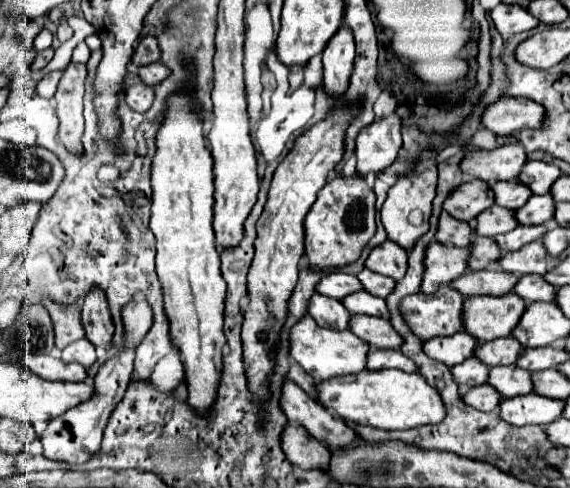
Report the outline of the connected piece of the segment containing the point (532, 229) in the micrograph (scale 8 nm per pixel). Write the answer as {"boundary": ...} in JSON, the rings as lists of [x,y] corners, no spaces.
{"boundary":[[[520,225],[520,227],[516,227],[510,233],[496,235],[494,239],[496,239],[498,247],[506,253],[506,251],[516,251],[516,249],[540,239],[546,231],[548,231],[546,225]]]}

